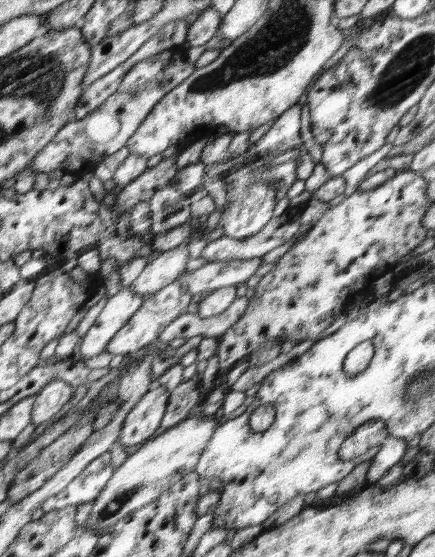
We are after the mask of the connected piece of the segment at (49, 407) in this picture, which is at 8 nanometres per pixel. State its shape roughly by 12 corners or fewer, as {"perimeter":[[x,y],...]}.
{"perimeter":[[56,379],[38,394],[34,420],[42,425],[74,397],[75,387]]}

